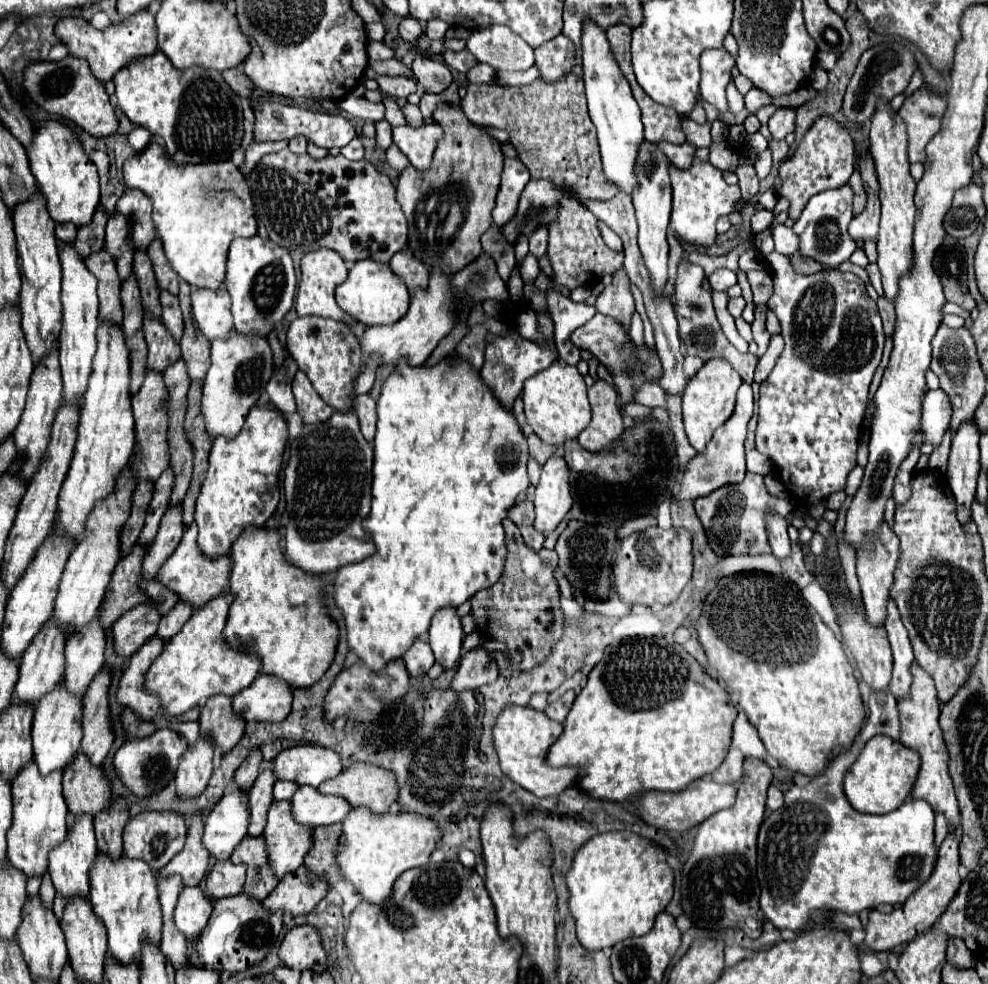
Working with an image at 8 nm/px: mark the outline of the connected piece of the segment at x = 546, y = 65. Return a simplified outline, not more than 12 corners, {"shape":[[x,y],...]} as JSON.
{"shape":[[564,34],[538,46],[542,80],[554,82],[576,64],[576,46]]}

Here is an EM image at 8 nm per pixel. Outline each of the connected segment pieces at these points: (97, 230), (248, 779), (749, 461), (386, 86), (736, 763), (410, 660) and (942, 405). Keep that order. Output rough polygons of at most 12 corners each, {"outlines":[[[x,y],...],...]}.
{"outlines":[[[100,204],[92,222],[78,230],[76,252],[86,258],[104,248],[108,212]],[[254,748],[236,772],[240,790],[250,790],[254,784],[262,752]],[[756,449],[745,451],[747,471],[766,476],[772,462]],[[370,68],[368,78],[380,84],[380,92],[406,98],[418,90],[408,76],[378,76]],[[730,748],[724,762],[710,778],[736,784],[742,778],[744,754]],[[416,638],[402,658],[410,676],[424,676],[434,664],[430,644]],[[928,390],[922,402],[926,442],[940,444],[950,424],[944,390]]]}

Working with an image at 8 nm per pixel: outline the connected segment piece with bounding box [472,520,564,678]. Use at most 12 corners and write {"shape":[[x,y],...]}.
{"shape":[[504,520],[506,564],[472,598],[478,630],[508,644],[502,676],[540,664],[562,632],[556,554]]}

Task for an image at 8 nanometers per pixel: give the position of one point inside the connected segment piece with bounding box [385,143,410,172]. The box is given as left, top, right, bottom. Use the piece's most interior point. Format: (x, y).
(395, 158)

